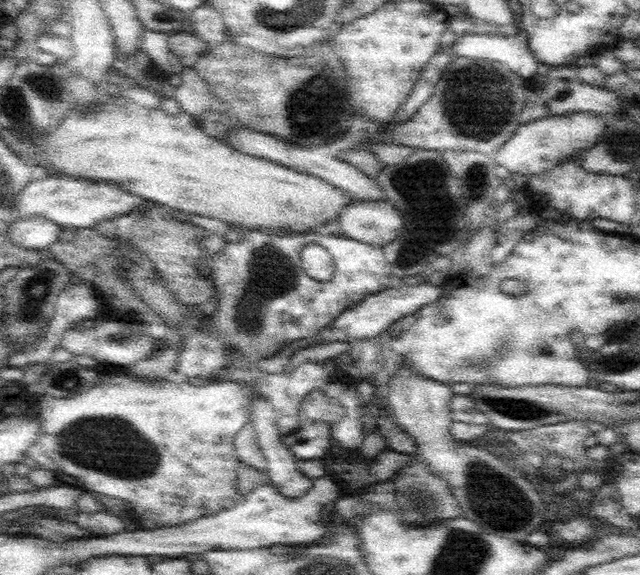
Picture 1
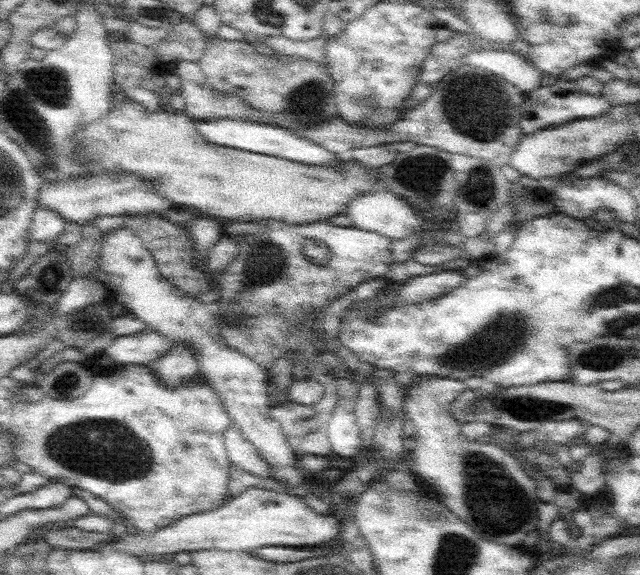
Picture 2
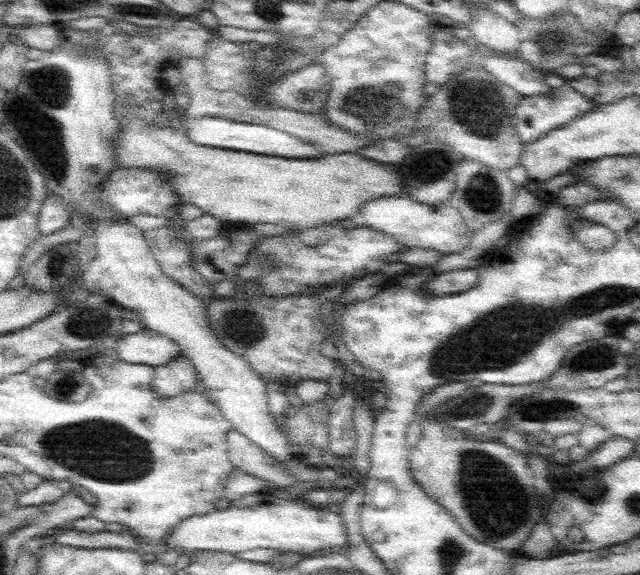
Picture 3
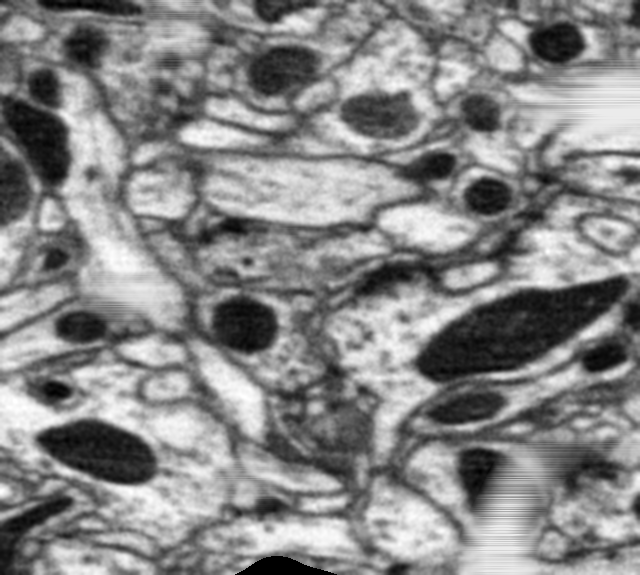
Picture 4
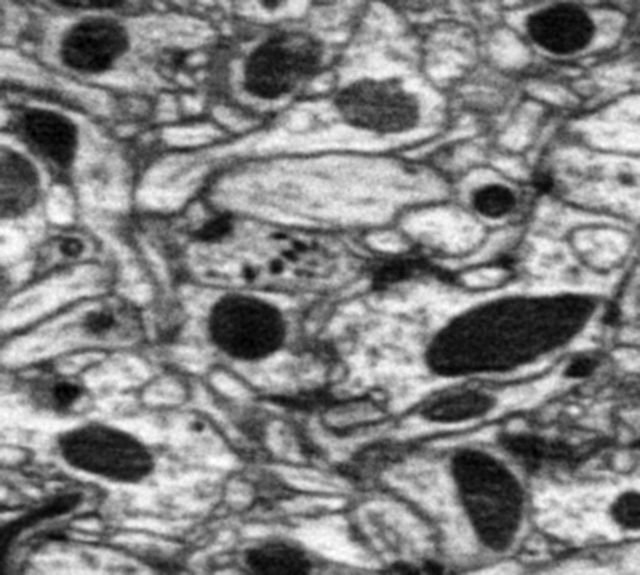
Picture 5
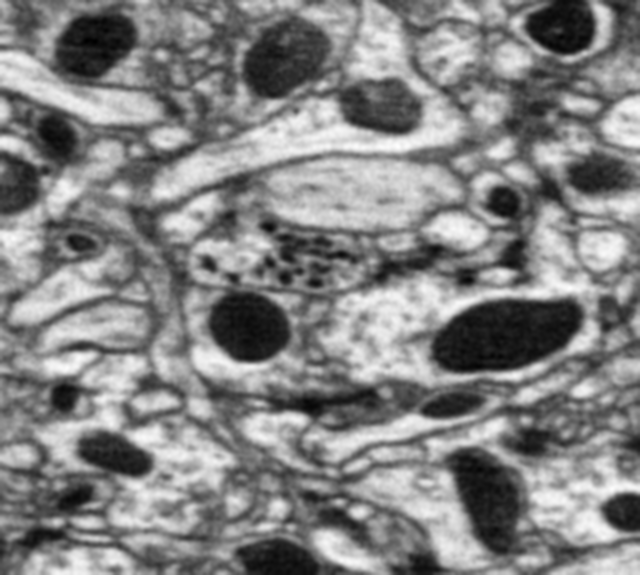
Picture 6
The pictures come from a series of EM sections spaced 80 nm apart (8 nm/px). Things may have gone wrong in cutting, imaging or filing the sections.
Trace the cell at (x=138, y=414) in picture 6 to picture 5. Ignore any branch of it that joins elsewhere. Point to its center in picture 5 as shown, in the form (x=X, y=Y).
(x=167, y=391)

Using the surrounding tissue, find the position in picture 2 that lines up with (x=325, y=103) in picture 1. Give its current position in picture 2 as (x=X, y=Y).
(x=319, y=100)

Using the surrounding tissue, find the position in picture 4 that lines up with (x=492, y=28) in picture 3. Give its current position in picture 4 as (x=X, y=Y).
(x=495, y=43)

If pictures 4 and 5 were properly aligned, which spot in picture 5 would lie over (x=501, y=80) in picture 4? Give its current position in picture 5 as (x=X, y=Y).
(x=499, y=68)

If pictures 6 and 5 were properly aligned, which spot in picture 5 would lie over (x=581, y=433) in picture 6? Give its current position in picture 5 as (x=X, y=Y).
(x=581, y=433)

